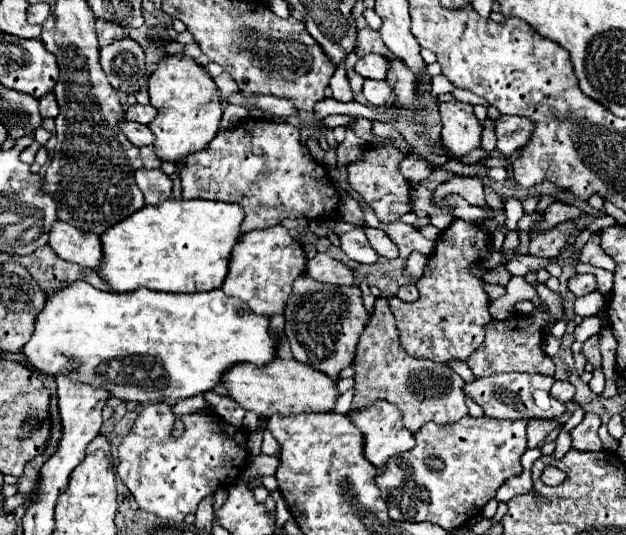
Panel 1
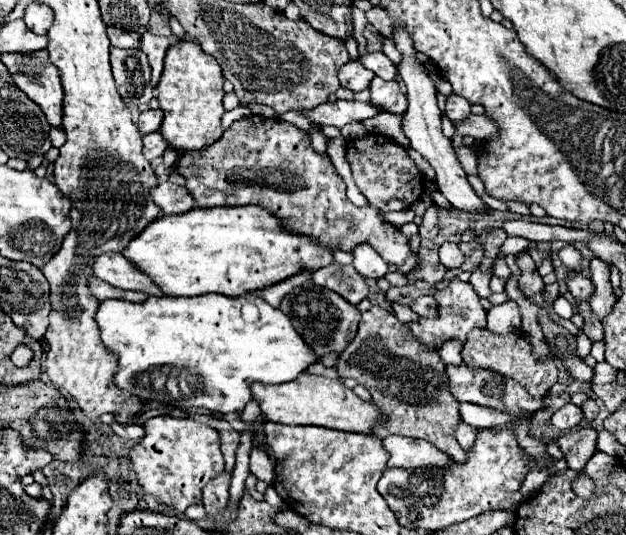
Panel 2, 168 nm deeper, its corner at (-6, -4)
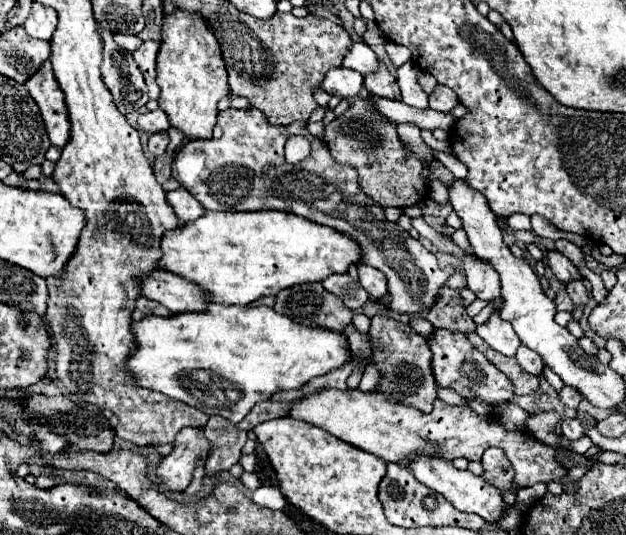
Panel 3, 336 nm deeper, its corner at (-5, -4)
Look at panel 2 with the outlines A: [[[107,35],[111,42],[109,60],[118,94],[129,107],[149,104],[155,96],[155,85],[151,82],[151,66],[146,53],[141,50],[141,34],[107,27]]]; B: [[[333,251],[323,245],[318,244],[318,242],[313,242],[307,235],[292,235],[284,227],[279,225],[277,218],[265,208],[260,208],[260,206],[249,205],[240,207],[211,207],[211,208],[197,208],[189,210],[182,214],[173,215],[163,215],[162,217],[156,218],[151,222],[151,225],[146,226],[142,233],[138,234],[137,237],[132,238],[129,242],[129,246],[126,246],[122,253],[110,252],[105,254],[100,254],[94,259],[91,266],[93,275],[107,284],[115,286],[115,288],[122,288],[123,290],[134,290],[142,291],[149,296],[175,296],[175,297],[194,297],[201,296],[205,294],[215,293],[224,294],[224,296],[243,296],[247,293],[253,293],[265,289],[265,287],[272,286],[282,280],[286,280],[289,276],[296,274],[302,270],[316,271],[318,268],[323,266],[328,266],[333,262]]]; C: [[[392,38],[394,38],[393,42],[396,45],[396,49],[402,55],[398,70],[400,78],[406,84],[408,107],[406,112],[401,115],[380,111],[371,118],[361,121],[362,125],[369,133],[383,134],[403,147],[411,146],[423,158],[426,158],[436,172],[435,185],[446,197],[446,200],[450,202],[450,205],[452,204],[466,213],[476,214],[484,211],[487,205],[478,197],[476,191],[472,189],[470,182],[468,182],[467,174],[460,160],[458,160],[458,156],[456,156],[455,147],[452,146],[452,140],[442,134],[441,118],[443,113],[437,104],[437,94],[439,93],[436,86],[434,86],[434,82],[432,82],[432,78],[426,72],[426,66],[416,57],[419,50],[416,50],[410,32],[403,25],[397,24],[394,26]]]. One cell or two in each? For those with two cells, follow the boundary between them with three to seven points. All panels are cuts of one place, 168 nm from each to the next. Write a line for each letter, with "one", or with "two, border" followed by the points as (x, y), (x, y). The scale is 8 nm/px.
A: two, border (139, 46), (135, 48), (111, 47)
B: two, border (121, 255), (139, 269), (163, 294)
C: two, border (401, 115), (400, 127), (409, 145)

